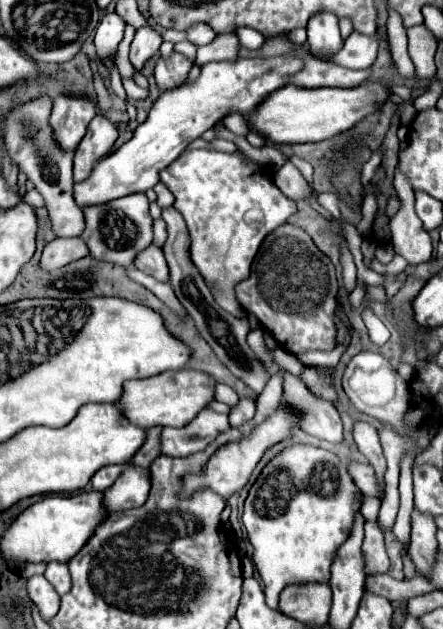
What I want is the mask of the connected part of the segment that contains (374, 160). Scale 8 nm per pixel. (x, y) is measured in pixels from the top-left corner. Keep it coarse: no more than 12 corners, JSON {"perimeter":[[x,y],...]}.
{"perimeter":[[375,151],[361,169],[361,183],[371,185],[381,163],[381,153]]}

